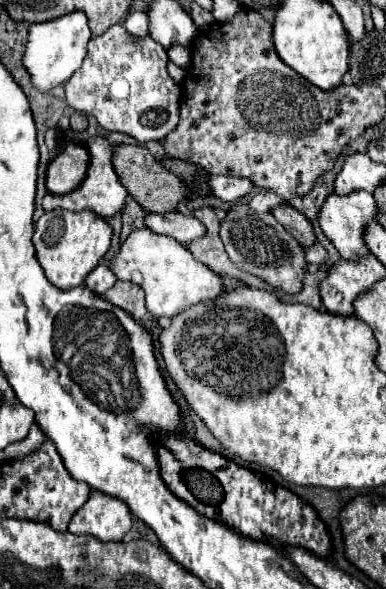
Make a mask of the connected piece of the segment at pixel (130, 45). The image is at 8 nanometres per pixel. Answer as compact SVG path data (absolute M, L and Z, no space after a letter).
M123 24L111 26L105 34L95 36L89 42L89 52L81 64L81 68L71 76L65 84L67 104L79 112L91 114L97 118L99 126L109 132L125 132L133 136L137 142L163 140L179 122L179 98L181 88L167 74L167 52L153 38L137 38L125 30Z

